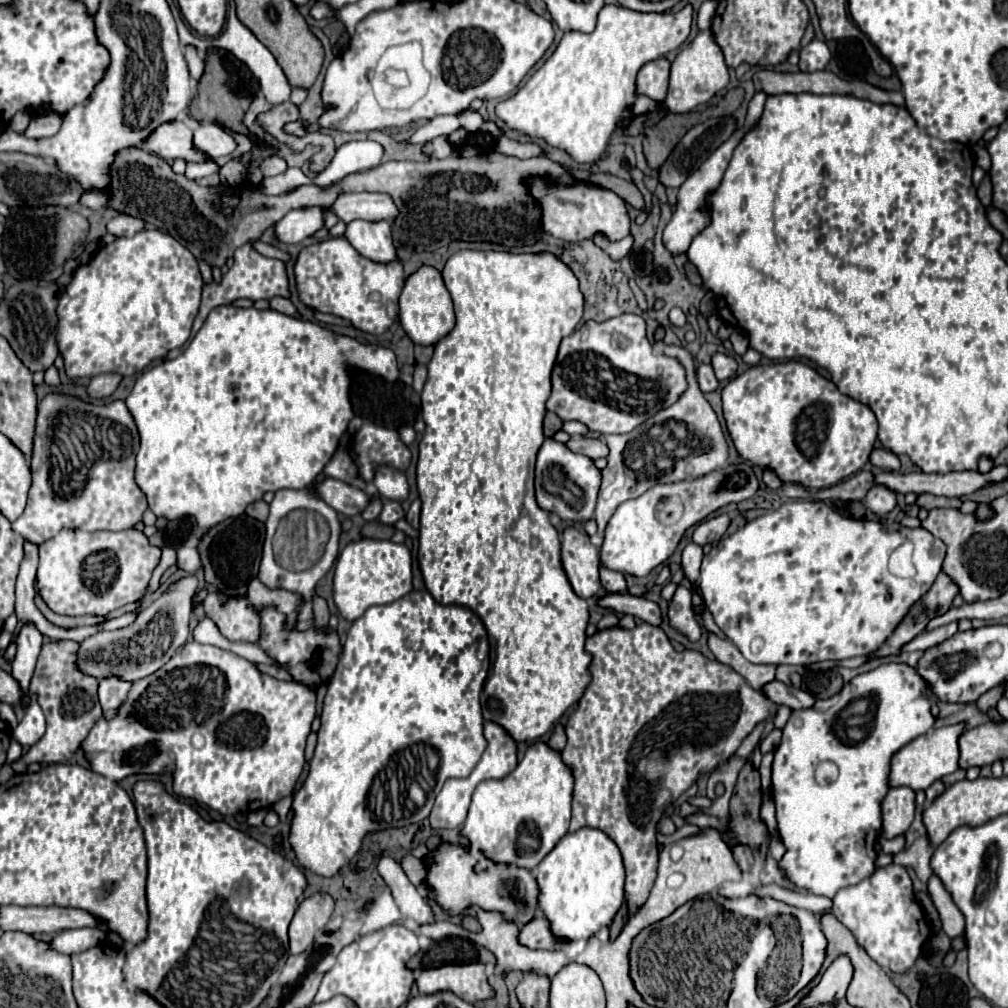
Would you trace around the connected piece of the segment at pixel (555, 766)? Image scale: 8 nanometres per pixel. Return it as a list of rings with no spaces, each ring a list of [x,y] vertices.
[[[534,743],[508,777],[476,787],[460,837],[466,839],[470,853],[486,861],[532,871],[568,833],[572,787],[572,771],[562,763],[560,753],[546,743]]]

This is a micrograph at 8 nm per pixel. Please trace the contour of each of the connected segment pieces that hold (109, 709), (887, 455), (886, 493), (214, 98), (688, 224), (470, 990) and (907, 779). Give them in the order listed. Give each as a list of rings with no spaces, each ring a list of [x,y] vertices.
[[[118,677],[100,679],[98,697],[100,697],[100,705],[102,705],[102,711],[104,711],[104,717],[112,717],[116,713],[116,709],[126,701],[126,695],[128,695],[130,687],[132,687],[132,683],[120,681]]]
[[[874,449],[870,455],[870,463],[874,467],[886,469],[886,471],[900,471],[898,455],[894,455],[892,451],[886,451],[886,449]]]
[[[874,485],[868,491],[868,495],[864,499],[864,505],[876,515],[886,515],[896,507],[896,493],[886,489],[884,485]]]
[[[210,49],[208,59],[206,59],[206,71],[198,83],[198,95],[188,107],[188,115],[194,117],[198,123],[216,123],[234,133],[248,135],[248,129],[244,127],[242,119],[244,119],[244,113],[248,111],[256,91],[258,91],[258,83],[252,77],[252,73],[246,69],[246,65],[242,65],[234,55],[230,55],[226,51]]]
[[[756,93],[748,105],[748,115],[746,115],[746,123],[736,131],[736,135],[732,135],[726,143],[722,143],[704,163],[700,169],[696,169],[678,189],[678,203],[676,203],[676,211],[670,219],[670,223],[666,225],[664,229],[664,245],[670,253],[674,255],[684,255],[686,249],[690,247],[690,241],[702,231],[706,229],[706,225],[710,225],[710,209],[706,205],[706,199],[710,193],[714,193],[714,189],[718,189],[718,185],[722,183],[722,177],[724,177],[724,171],[730,163],[730,157],[732,157],[732,151],[736,149],[736,145],[742,141],[742,137],[754,129],[754,125],[758,125],[760,117],[762,117],[762,111],[764,111],[764,101],[766,101],[766,95],[764,93]]]
[[[482,963],[468,965],[444,965],[438,969],[426,969],[416,979],[418,991],[422,995],[432,995],[438,991],[452,991],[466,1003],[486,1001],[494,997],[494,989],[488,983]]]
[[[954,723],[954,725],[944,725],[938,729],[930,729],[928,733],[916,737],[908,745],[904,745],[894,757],[892,757],[892,771],[890,771],[890,787],[900,787],[906,785],[914,791],[918,789],[928,789],[934,781],[942,779],[944,775],[950,775],[958,769],[958,737],[966,731],[966,723]]]

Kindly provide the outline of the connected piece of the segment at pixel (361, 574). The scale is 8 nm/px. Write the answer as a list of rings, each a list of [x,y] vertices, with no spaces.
[[[360,539],[348,543],[336,561],[334,601],[344,619],[356,621],[368,607],[392,603],[412,591],[412,555],[402,543]]]

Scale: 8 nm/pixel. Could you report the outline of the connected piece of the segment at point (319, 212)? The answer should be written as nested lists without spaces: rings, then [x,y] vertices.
[[[304,207],[292,209],[276,225],[276,237],[282,243],[300,243],[306,237],[312,237],[324,227],[324,209],[322,207]]]

